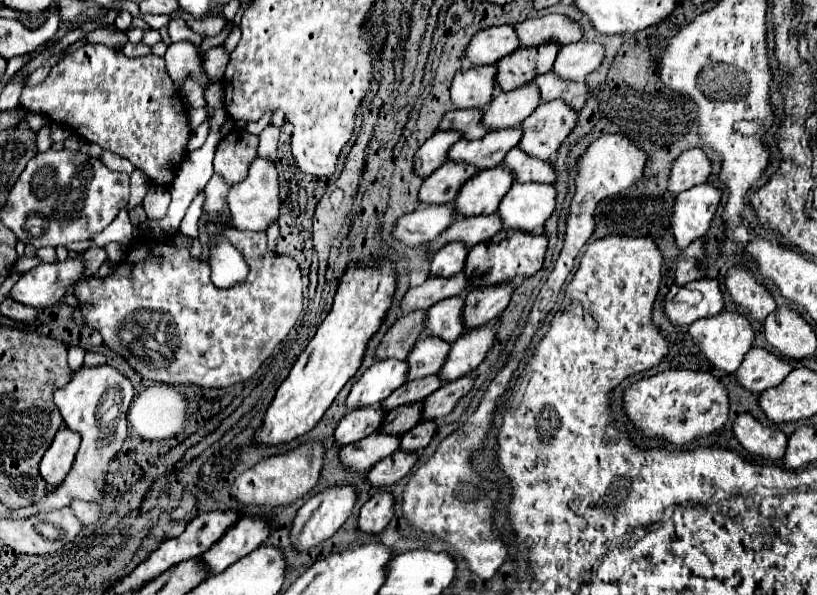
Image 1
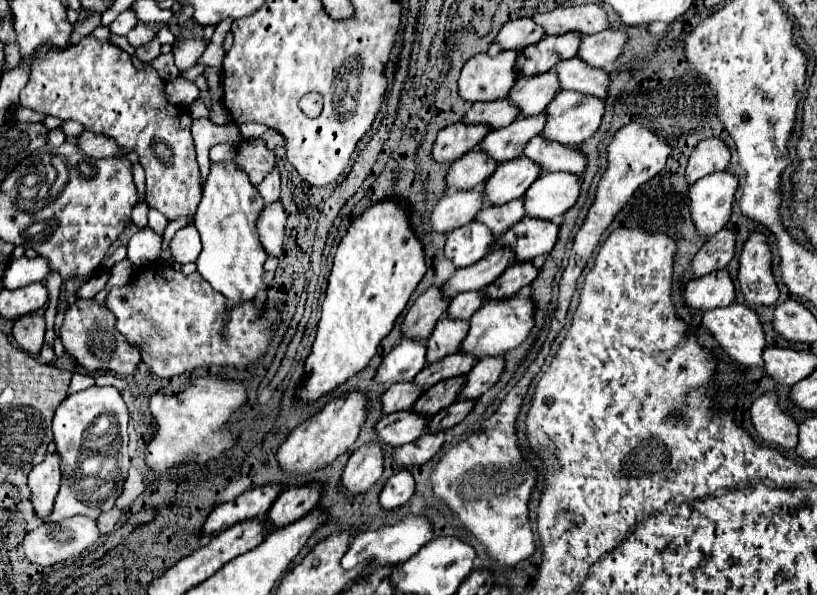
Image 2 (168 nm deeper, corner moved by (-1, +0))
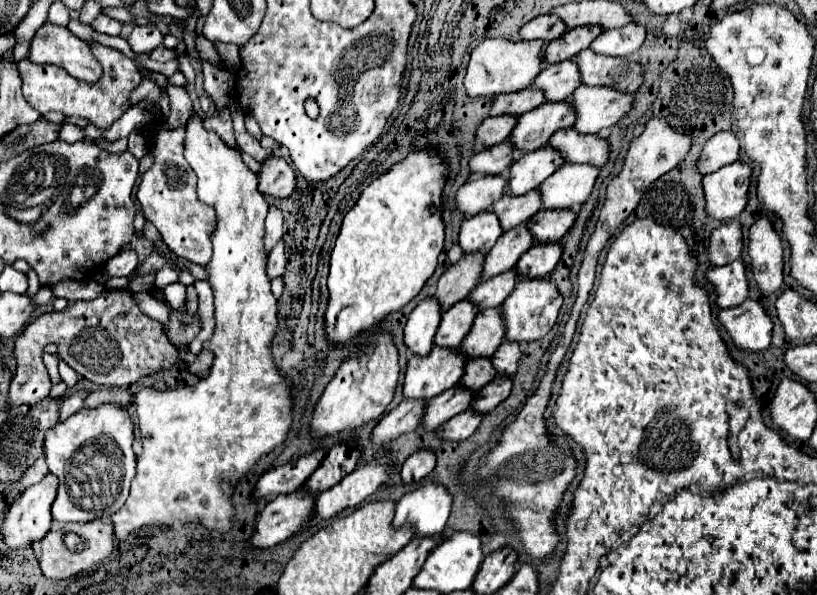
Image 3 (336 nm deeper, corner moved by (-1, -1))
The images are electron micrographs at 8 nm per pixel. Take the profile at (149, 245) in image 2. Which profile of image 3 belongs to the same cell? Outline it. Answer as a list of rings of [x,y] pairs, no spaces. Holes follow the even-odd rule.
[[[127,248],[127,250],[121,250],[117,256],[113,256],[113,260],[109,260],[105,264],[105,274],[107,276],[129,276],[139,264],[139,258],[137,258],[137,252],[133,248]]]

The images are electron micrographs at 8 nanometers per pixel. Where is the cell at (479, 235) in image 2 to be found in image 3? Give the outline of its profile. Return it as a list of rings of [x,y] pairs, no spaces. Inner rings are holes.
[[[481,212],[481,216],[463,220],[459,230],[459,246],[463,254],[489,254],[501,234],[503,230],[497,216],[493,216],[493,212]]]

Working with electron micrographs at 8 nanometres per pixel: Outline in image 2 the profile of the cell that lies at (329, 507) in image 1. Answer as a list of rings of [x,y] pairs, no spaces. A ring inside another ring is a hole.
[[[369,443],[355,449],[343,471],[343,493],[357,495],[367,491],[383,473],[383,449],[379,443]]]

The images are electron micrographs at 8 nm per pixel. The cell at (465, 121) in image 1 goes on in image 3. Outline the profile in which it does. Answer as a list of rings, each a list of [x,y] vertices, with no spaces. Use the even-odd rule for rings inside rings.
[[[525,88],[513,94],[499,94],[493,98],[489,116],[521,116],[533,108],[537,108],[543,102],[541,92],[533,90],[533,88]]]

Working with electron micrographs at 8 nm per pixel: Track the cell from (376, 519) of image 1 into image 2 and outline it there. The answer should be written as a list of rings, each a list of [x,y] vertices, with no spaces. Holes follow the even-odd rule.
[[[399,471],[395,473],[383,487],[381,491],[381,507],[383,509],[395,509],[401,507],[411,499],[415,493],[415,479],[409,471]]]

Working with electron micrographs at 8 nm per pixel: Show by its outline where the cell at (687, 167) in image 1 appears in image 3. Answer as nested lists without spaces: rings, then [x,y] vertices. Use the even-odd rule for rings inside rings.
[[[733,132],[715,134],[701,150],[697,160],[697,170],[701,174],[711,174],[739,158],[739,140]]]

